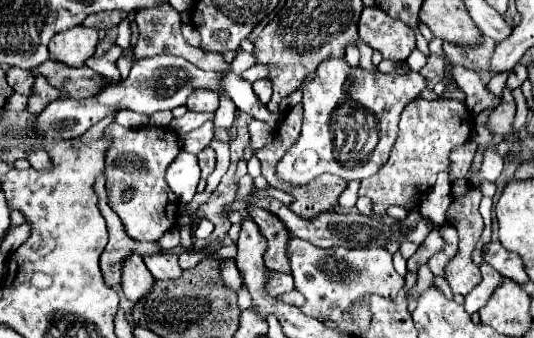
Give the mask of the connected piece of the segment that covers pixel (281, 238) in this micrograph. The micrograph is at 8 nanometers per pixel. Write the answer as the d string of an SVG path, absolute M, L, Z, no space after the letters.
M256 204L248 206L248 212L250 212L250 216L254 218L254 222L260 226L262 234L268 240L268 250L264 254L266 266L270 270L274 270L274 272L292 274L290 262L288 262L288 238L290 238L290 232L286 230L284 222L276 214L272 214L266 208L260 208Z

